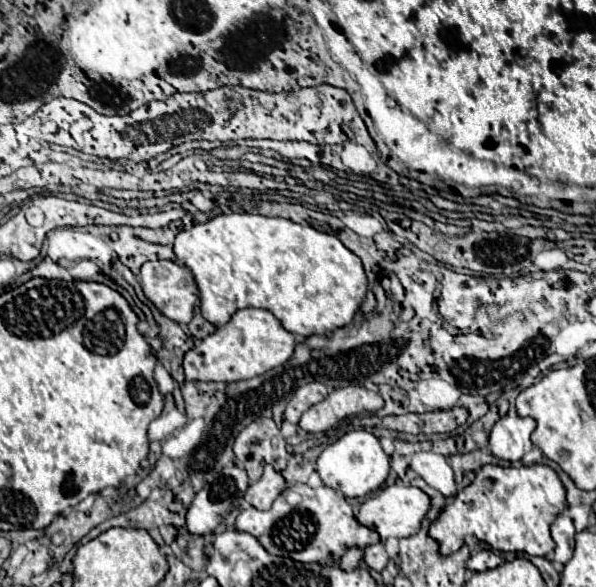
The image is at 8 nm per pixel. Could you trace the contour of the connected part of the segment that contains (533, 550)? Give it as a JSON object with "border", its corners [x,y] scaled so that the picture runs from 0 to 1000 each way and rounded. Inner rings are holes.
{"border":[[[810,794],[797,804],[797,818],[737,869],[720,896],[720,913],[737,927],[740,947],[753,947],[780,930],[784,913],[794,913],[837,940],[918,947],[931,934],[921,896],[945,869],[948,831],[924,794]]]}

